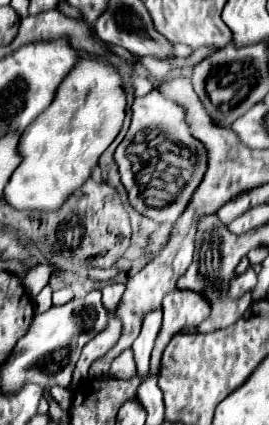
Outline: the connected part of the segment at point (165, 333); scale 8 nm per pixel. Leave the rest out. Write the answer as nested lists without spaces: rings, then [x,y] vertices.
[[[171,291],[163,299],[163,325],[157,335],[153,353],[151,353],[151,371],[149,375],[159,373],[159,363],[163,349],[171,337],[183,329],[197,327],[209,315],[209,303],[195,291]]]

